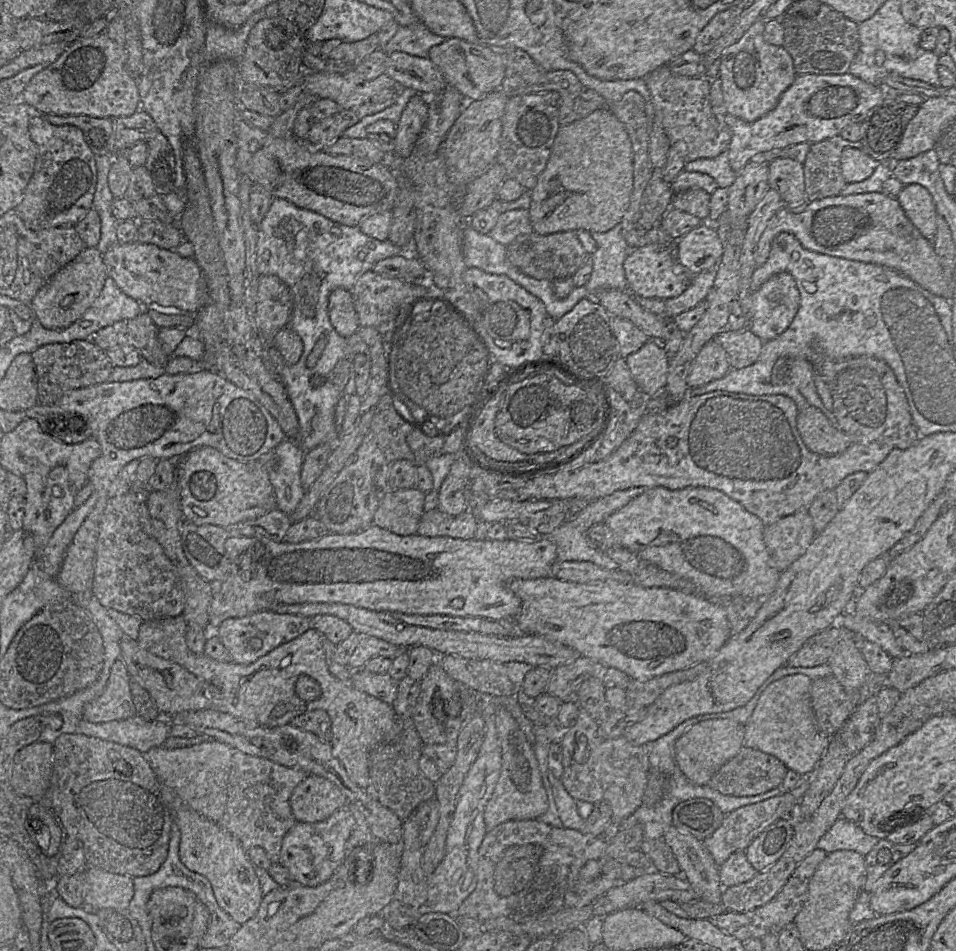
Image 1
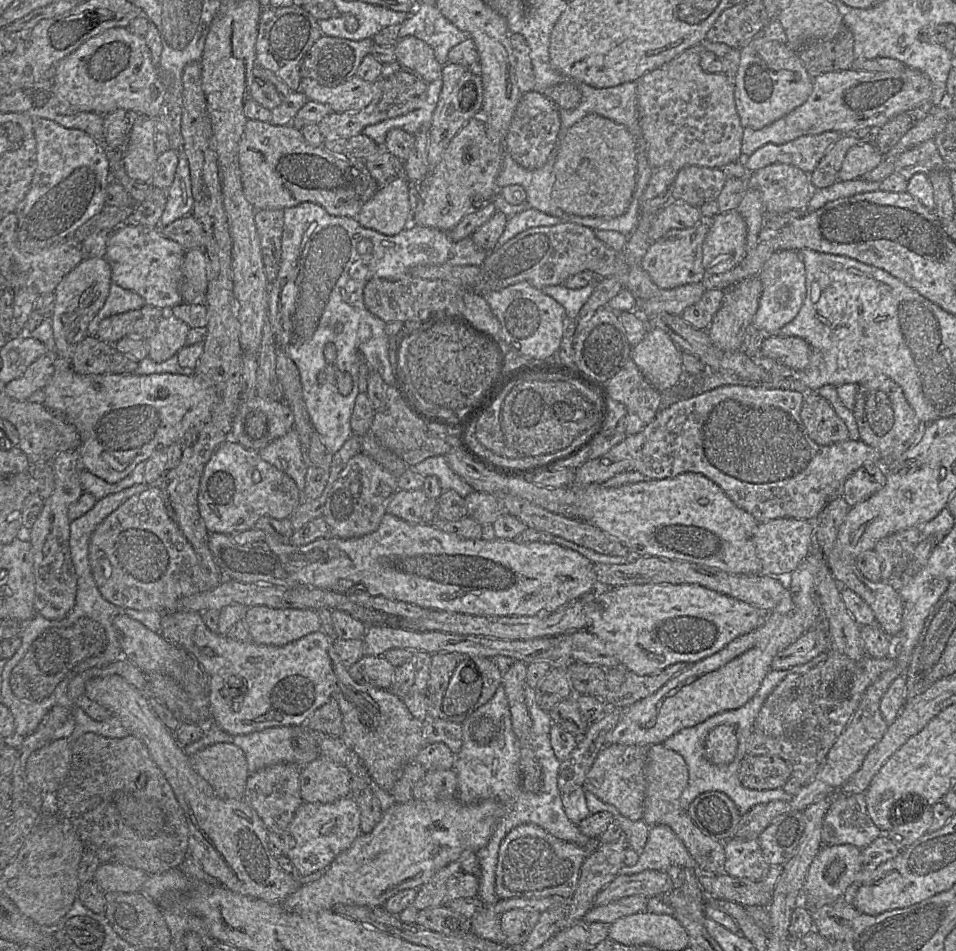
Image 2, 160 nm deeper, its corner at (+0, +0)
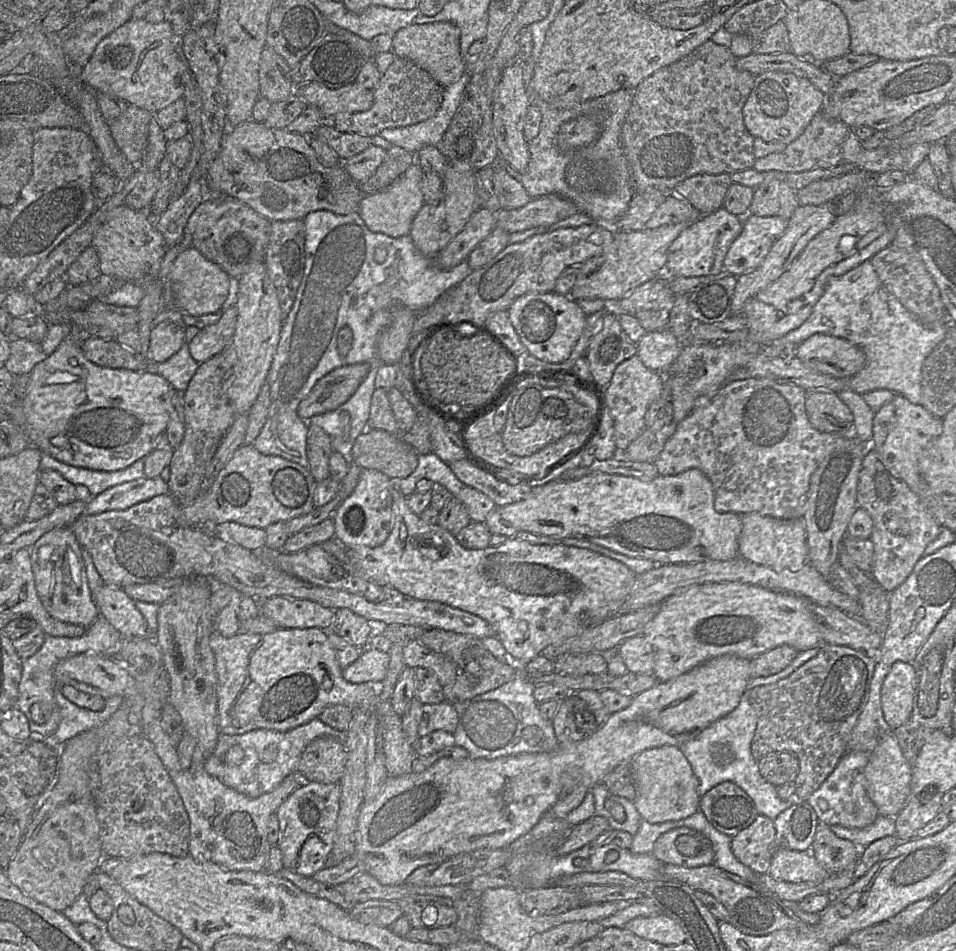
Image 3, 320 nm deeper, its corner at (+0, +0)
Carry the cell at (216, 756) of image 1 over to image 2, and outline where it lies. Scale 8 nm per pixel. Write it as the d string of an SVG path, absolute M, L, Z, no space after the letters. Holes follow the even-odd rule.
M216 743L189 757L192 769L206 780L214 793L223 800L243 799L249 774L247 760L242 749L232 743Z

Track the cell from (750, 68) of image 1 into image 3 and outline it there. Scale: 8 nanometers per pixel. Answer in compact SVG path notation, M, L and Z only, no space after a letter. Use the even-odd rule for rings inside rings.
M766 72L756 76L743 107L743 120L749 133L764 142L791 144L799 138L812 119L822 111L827 96L808 79L792 73Z

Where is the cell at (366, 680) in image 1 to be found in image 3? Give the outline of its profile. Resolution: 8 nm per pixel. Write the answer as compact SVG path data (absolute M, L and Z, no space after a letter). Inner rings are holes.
M368 646L356 661L343 668L342 675L351 683L380 684L386 677L389 660L386 646Z

